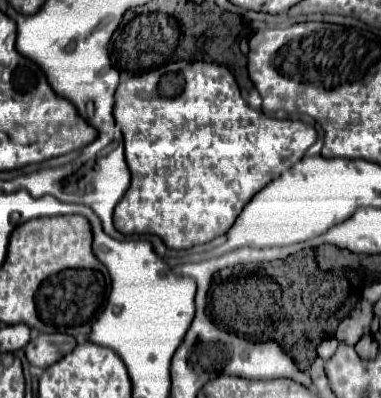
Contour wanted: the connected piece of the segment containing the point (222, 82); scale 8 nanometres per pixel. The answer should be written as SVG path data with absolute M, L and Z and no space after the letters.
M183 59L121 81L113 115L123 131L131 187L115 207L115 227L123 235L155 233L169 249L189 249L227 233L257 191L301 157L321 155L325 131L313 117L304 114L283 109L263 113L263 99L249 105L241 97L233 73L213 61Z

